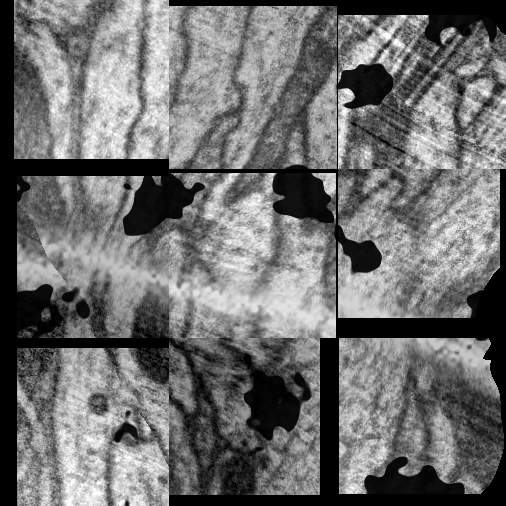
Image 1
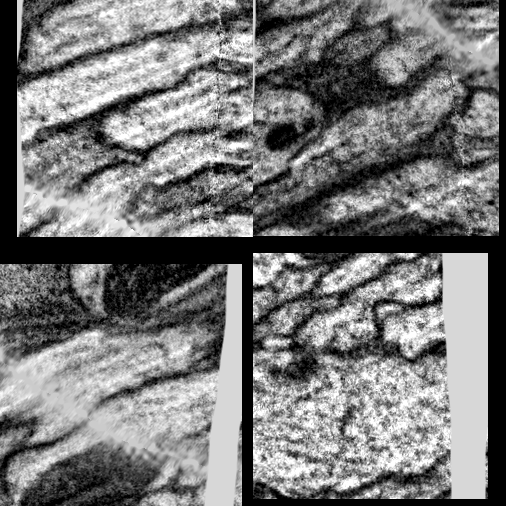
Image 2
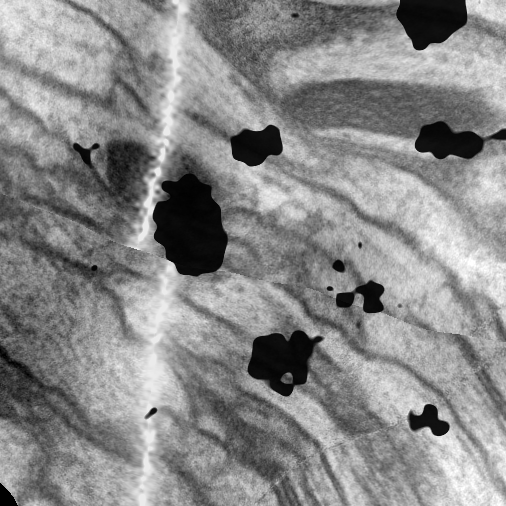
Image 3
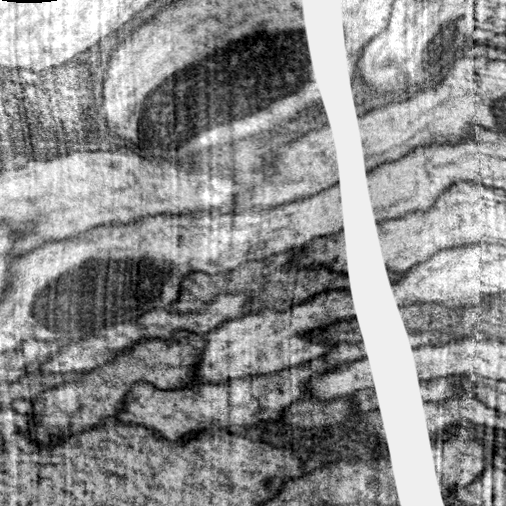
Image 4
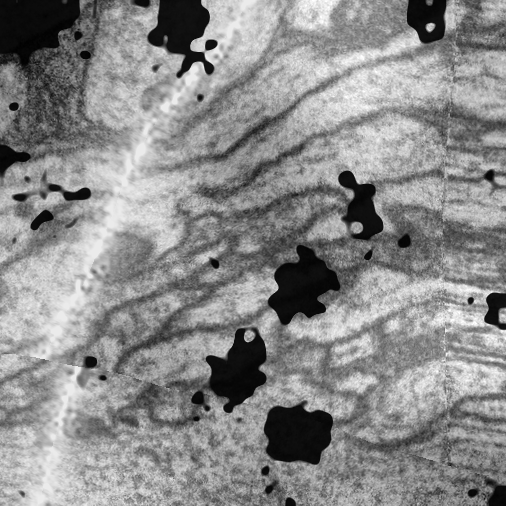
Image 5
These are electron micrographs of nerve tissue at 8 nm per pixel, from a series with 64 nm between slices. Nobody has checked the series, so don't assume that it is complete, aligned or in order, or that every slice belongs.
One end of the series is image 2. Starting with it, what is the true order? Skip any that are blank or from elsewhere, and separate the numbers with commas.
2, 4, 3, 1, 5

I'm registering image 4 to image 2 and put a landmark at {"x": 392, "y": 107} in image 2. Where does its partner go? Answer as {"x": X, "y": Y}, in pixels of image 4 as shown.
{"x": 360, "y": 472}

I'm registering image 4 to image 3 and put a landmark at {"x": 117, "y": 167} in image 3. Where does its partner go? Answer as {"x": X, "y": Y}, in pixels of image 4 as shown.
{"x": 48, "y": 318}

